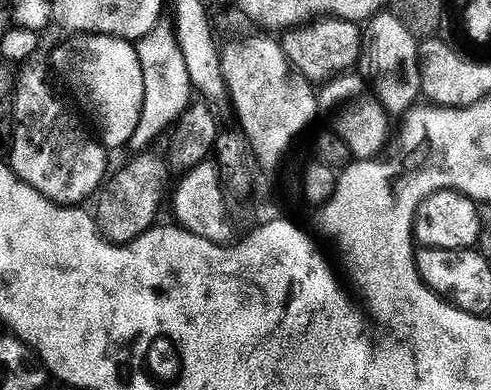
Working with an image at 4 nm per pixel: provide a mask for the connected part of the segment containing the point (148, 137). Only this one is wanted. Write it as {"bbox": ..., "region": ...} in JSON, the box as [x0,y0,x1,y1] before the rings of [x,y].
{"bbox":[131,31,195,150],"region":[[[172,31],[152,32],[151,35],[136,41],[135,47],[139,54],[139,62],[143,66],[145,101],[141,111],[141,121],[131,144],[132,147],[137,147],[137,150],[145,150],[160,132],[167,131],[173,123],[178,123],[182,119],[195,100],[195,91],[188,74],[187,63],[184,61],[183,50],[177,44],[177,37]]]}

